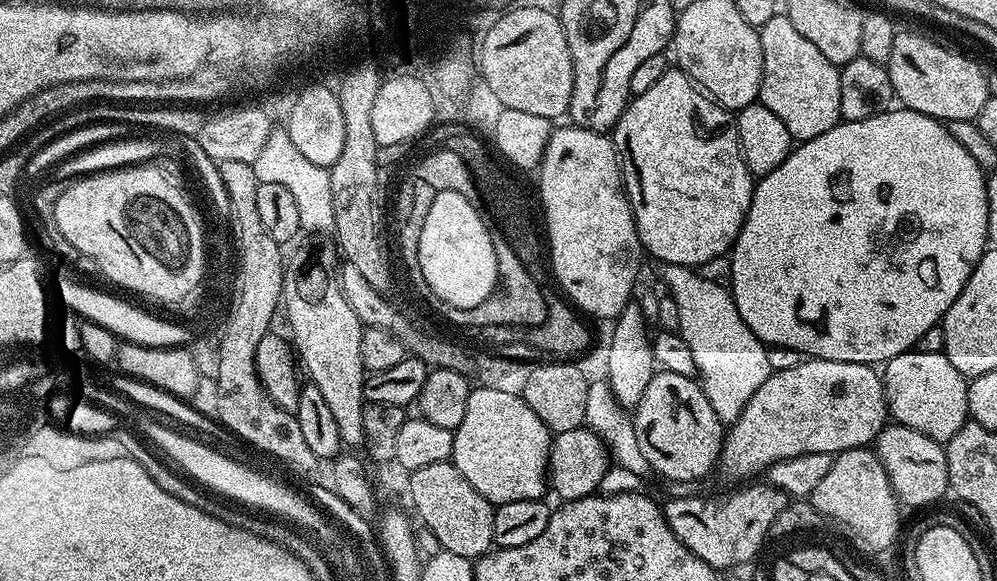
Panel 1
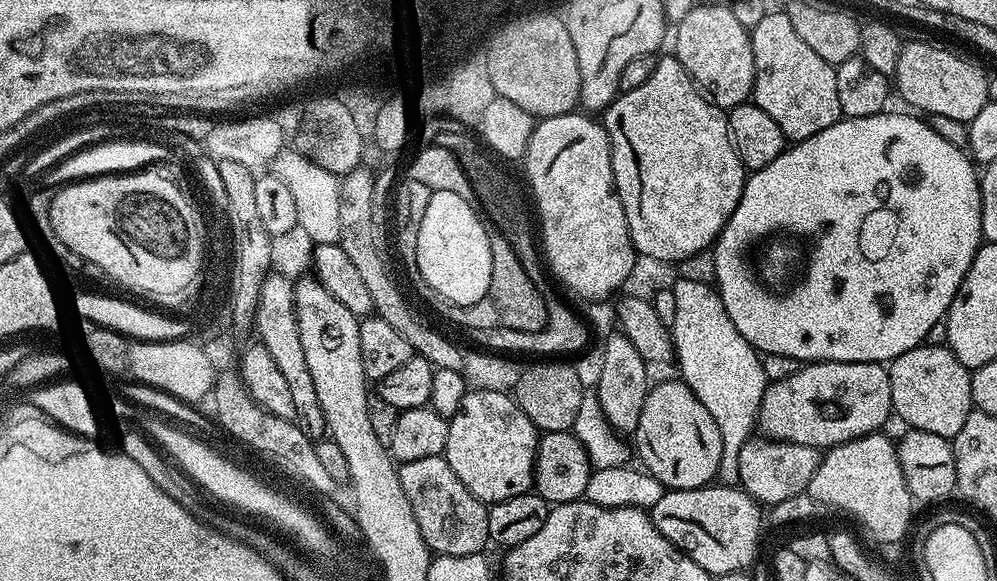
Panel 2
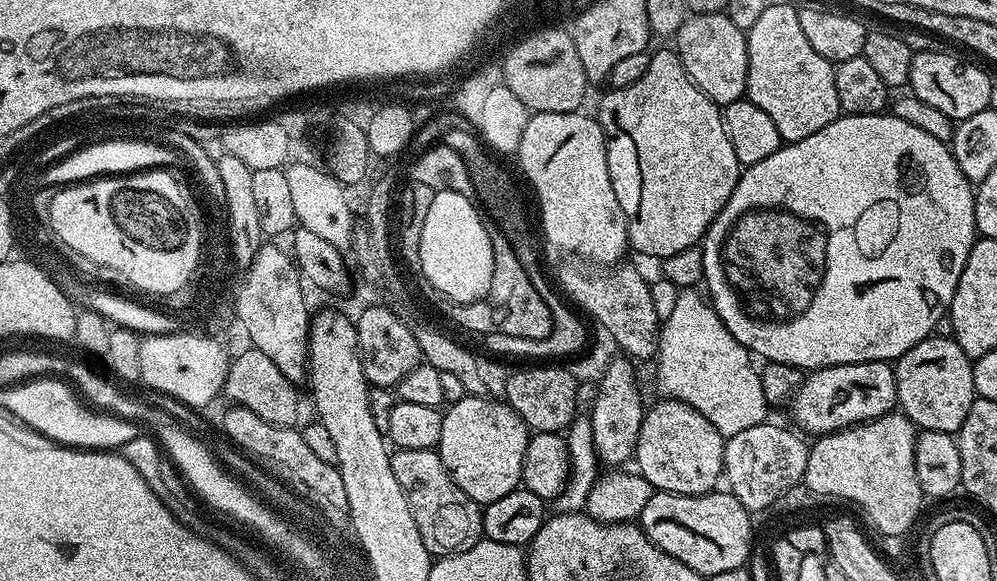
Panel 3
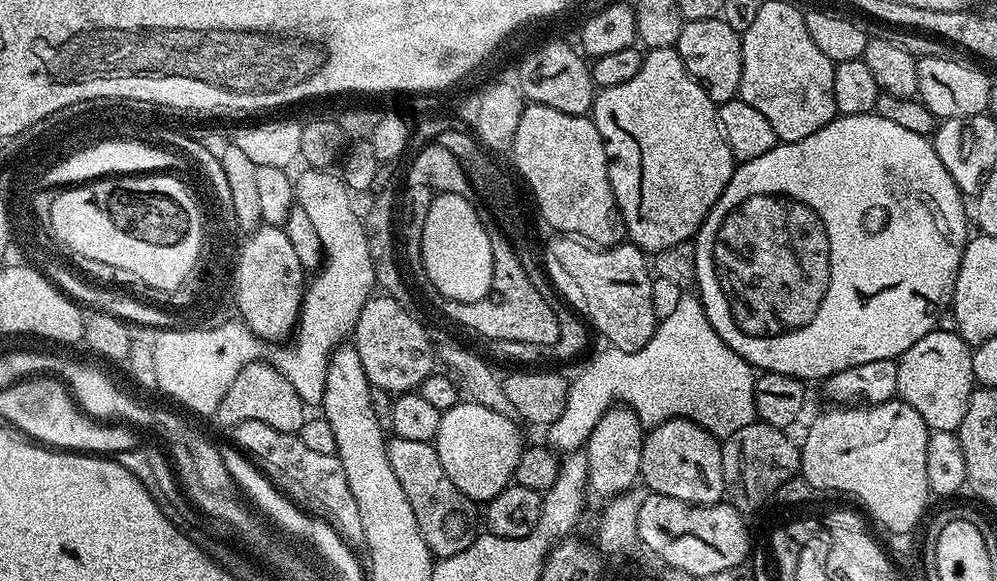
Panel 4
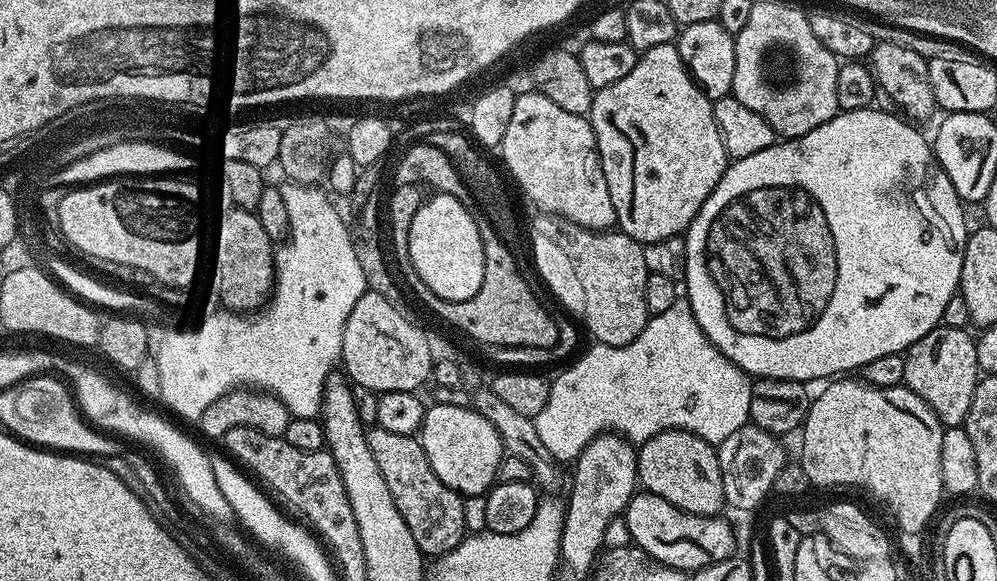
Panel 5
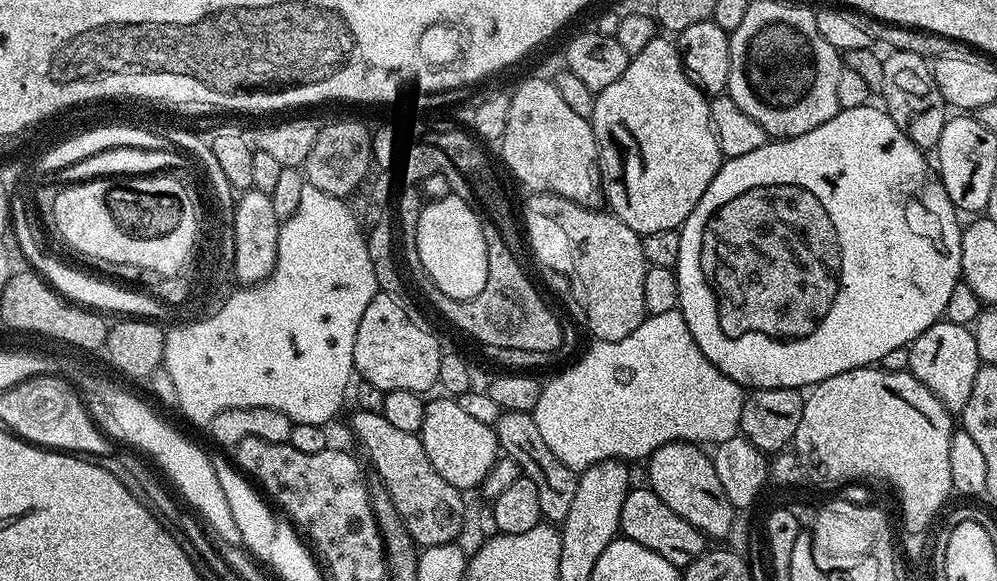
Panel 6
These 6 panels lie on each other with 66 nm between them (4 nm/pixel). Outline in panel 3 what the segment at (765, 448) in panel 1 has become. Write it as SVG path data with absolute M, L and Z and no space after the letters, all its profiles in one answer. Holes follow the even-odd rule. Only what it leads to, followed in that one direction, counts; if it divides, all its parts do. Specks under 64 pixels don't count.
M886 360L839 364L809 371L803 386L790 401L792 416L797 424L795 427L800 430L805 428L812 432L813 437L824 436L827 432L841 432L844 428L853 428L855 424L876 420L896 407L896 369Z

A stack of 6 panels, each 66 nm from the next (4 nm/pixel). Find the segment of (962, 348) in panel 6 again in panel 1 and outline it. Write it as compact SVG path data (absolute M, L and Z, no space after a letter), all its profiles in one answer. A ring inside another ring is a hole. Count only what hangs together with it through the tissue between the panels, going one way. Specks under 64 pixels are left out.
M913 350L898 354L883 365L882 379L891 419L910 426L910 430L918 430L918 434L926 434L926 438L946 442L970 419L966 402L968 380L954 370L950 358L943 352L926 354Z

